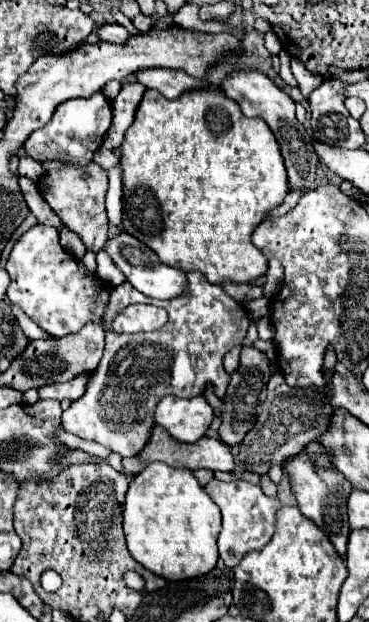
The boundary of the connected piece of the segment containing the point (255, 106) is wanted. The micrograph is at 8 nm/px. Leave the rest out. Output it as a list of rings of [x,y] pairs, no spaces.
[[[250,68],[232,72],[230,76],[224,78],[220,88],[228,98],[232,98],[240,104],[244,116],[262,118],[270,126],[270,130],[274,132],[274,136],[280,144],[280,150],[282,150],[282,156],[286,162],[290,188],[300,188],[302,192],[312,190],[312,182],[316,180],[316,168],[320,162],[312,150],[312,140],[310,140],[308,132],[304,130],[304,126],[294,116],[294,100],[288,94],[284,94],[264,72],[250,70]]]

